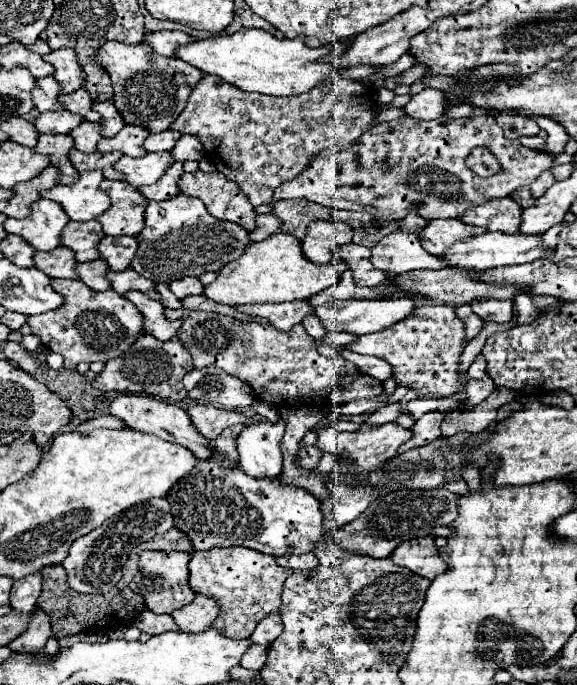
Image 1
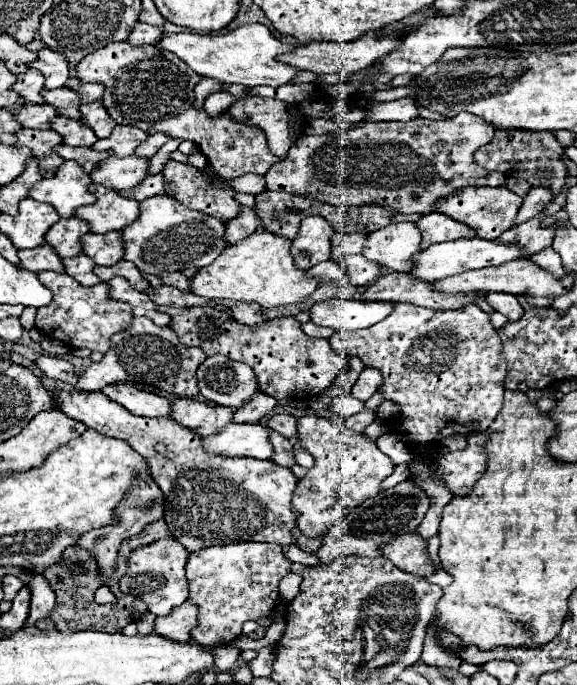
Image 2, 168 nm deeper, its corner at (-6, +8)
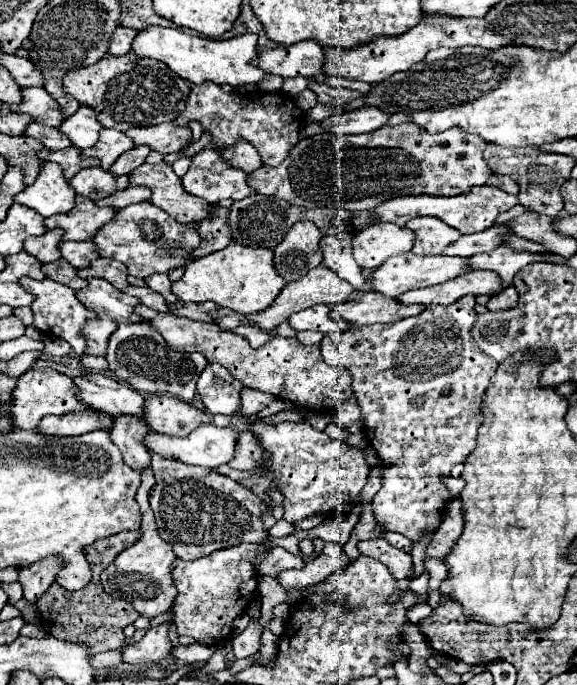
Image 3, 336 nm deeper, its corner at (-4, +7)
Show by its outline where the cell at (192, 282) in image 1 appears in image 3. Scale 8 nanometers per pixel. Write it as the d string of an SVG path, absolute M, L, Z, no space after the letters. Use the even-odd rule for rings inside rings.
M156 273L156 275L152 275L152 277L148 277L148 279L146 279L146 285L148 285L152 291L160 293L168 303L174 303L174 305L178 305L178 303L180 303L180 301L178 301L178 297L174 297L174 295L172 295L172 291L170 291L172 281L168 279L168 275L160 275L160 273Z

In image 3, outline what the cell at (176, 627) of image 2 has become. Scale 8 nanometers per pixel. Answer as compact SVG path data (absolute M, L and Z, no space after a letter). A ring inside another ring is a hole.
M168 623L158 625L154 629L148 629L148 633L136 641L130 643L122 649L122 659L128 665L152 665L152 663L160 663L170 655L172 643L168 641Z

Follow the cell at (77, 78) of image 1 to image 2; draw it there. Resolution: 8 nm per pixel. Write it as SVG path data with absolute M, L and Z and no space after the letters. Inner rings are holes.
M40 50L38 58L30 66L46 76L46 88L62 88L70 78L70 66L66 62L66 56L58 50Z

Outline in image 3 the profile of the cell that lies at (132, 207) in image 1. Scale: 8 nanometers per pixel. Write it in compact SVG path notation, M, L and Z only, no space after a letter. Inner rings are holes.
M76 195L72 211L44 219L46 229L62 229L62 241L88 241L102 225L106 225L116 209L100 207L90 199Z

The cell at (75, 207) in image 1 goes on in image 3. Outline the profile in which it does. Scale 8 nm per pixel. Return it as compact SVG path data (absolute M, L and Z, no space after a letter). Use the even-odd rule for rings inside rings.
M44 163L40 165L38 179L14 195L14 201L38 211L42 217L52 217L68 213L74 205L74 197L76 193L72 193L72 187L64 179L60 165Z

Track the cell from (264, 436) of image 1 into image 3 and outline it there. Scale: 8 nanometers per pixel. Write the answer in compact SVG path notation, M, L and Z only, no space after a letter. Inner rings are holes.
M206 423L206 425L200 425L198 429L194 429L188 437L168 437L168 435L160 435L160 433L148 433L142 443L148 451L152 453L158 453L162 455L164 459L176 459L176 461L182 461L182 463L188 463L188 465L200 465L200 467L218 467L218 465L224 465L232 459L234 455L234 445L236 445L236 431L232 429L222 429L222 427L216 427L212 423Z

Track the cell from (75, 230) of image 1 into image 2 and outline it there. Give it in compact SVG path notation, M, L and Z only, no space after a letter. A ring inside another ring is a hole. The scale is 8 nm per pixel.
M60 218L46 234L46 244L50 244L58 256L72 258L82 254L82 234L88 232L88 222L80 218Z

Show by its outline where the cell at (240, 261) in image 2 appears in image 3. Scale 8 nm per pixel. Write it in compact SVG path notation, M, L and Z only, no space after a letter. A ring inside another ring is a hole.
M230 243L222 251L190 261L186 265L184 277L172 283L172 293L184 303L214 301L220 307L248 315L248 313L258 313L266 309L278 297L284 285L286 281L274 269L274 253L270 249L242 247L242 245Z

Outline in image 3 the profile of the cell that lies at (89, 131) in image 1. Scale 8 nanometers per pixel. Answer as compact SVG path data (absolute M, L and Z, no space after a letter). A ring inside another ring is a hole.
M30 123L28 125L28 131L24 131L26 137L32 137L32 139L38 139L46 149L66 149L66 147L72 147L70 139L66 139L66 135L62 135L58 129L54 127L44 127L40 123Z

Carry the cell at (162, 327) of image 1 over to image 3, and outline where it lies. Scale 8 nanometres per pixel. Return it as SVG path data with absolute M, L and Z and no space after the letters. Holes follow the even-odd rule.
M88 279L88 287L78 291L76 297L80 299L80 303L84 303L84 307L90 307L90 311L96 315L96 319L88 321L84 325L84 339L88 339L88 351L84 351L84 355L94 355L94 357L104 357L104 351L108 347L108 337L116 331L116 327L120 323L130 323L130 321L138 321L138 317L134 315L134 307L140 303L136 297L128 297L122 291L118 291L116 287L112 287L108 281L104 279Z

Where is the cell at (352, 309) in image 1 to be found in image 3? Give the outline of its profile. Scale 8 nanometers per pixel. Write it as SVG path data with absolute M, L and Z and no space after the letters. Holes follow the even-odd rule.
M314 305L310 309L304 309L296 315L288 317L288 323L294 331L322 331L322 333L332 333L332 331L346 331L352 329L350 323L344 321L334 321L330 317L330 307L328 305Z

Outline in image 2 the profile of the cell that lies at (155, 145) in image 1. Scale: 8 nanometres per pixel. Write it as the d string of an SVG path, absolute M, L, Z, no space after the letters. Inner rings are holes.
M150 134L148 136L148 140L146 142L142 142L140 146L138 146L138 156L146 156L146 158L150 158L150 156L154 156L166 142L170 140L170 136L168 134Z

